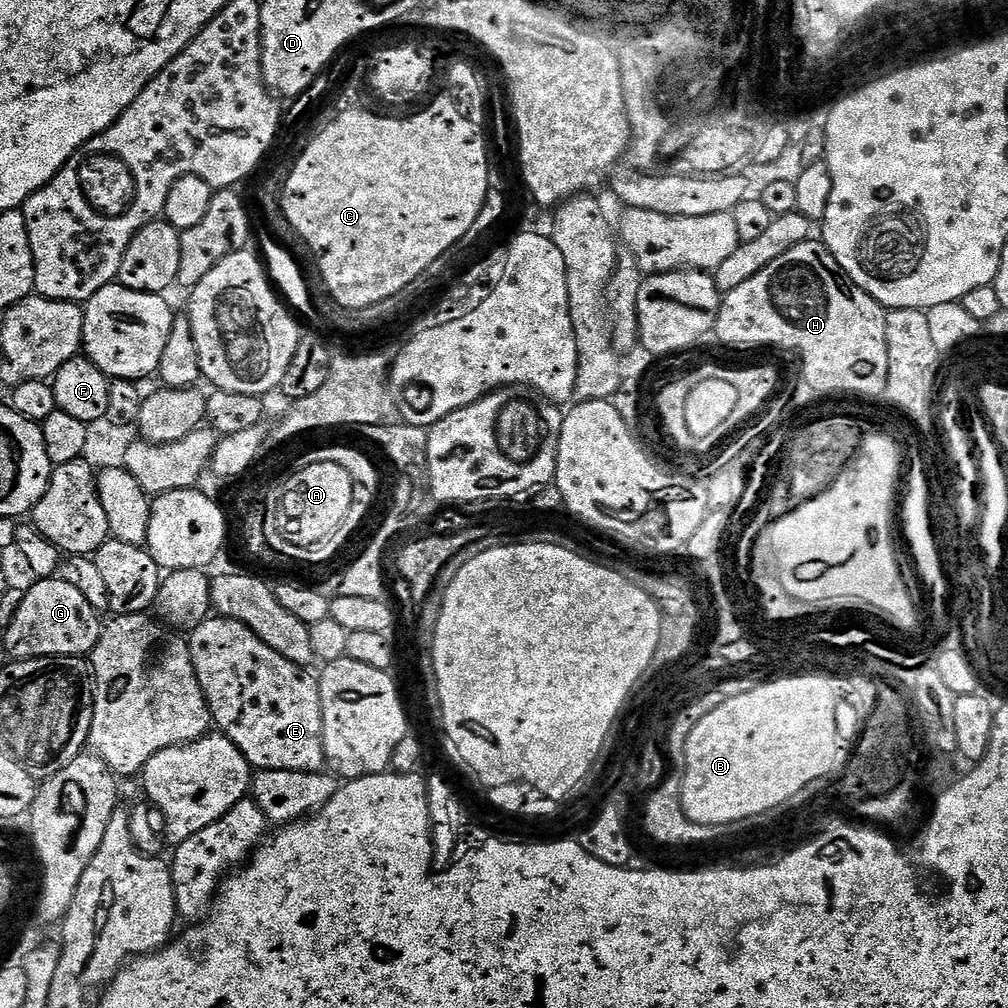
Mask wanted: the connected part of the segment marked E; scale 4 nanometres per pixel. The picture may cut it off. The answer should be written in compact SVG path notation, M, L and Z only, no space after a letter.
M219 614L204 620L190 632L188 648L192 652L202 694L212 712L213 725L232 739L253 769L319 772L325 767L320 682L315 675L308 673L307 667L282 658L282 654L270 650L270 646L266 646L266 642L242 622L227 620Z

